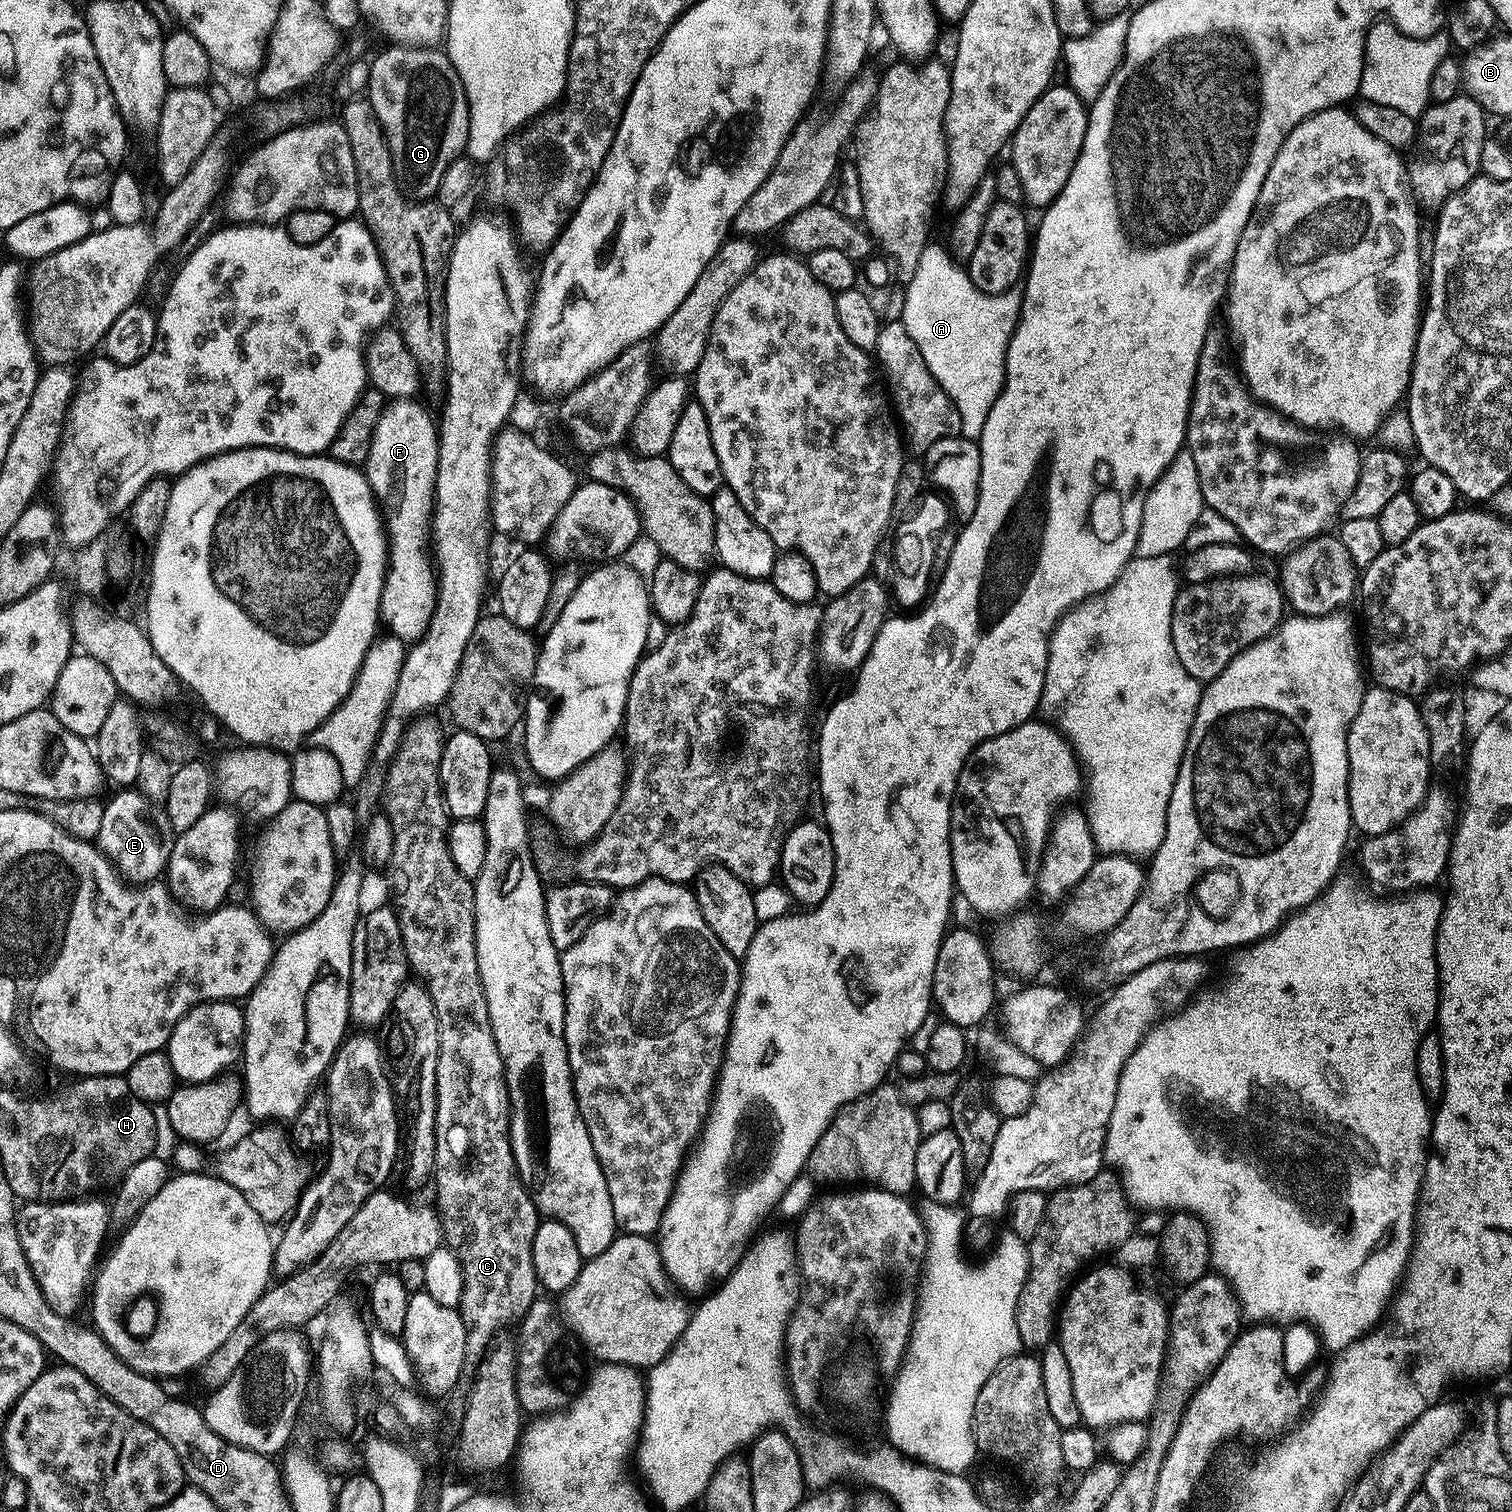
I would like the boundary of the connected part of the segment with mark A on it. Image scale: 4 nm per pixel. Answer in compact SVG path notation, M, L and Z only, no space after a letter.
M936 242L922 250L918 270L904 292L902 323L914 338L914 346L922 350L930 374L954 402L960 415L960 435L979 441L990 406L1004 389L1004 363L1012 332L1020 321L1021 293L1009 290L991 296L978 290L967 271Z

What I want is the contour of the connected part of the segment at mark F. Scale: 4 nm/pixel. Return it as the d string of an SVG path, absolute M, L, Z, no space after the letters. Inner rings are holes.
M395 399L385 407L382 418L378 420L378 430L374 430L374 442L370 442L370 454L366 465L368 484L372 487L372 495L376 497L386 521L388 538L388 566L384 573L384 586L380 599L380 618L391 635L405 642L415 642L428 629L428 619L432 616L432 608L436 604L437 579L431 561L426 560L422 548L426 544L429 531L429 518L436 486L436 462L438 450L438 428L428 417L428 412L420 404L411 399Z

